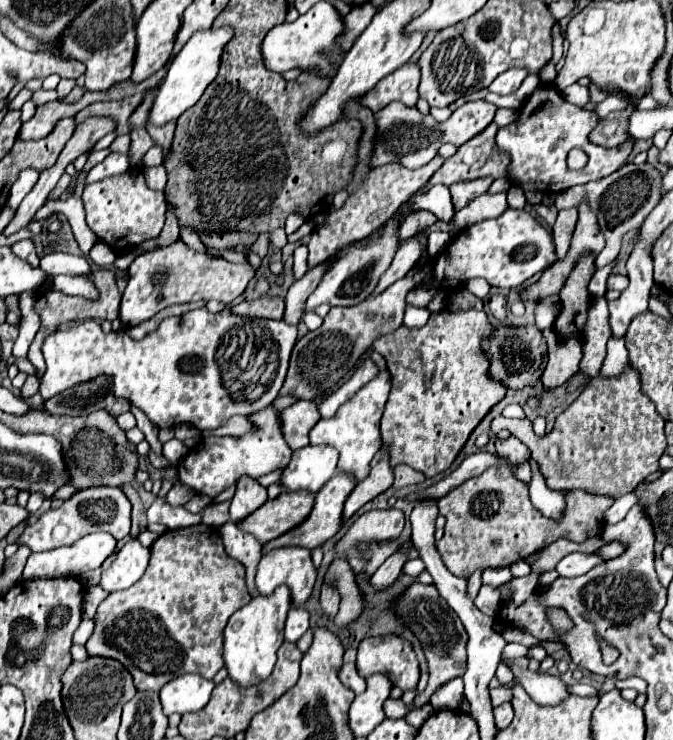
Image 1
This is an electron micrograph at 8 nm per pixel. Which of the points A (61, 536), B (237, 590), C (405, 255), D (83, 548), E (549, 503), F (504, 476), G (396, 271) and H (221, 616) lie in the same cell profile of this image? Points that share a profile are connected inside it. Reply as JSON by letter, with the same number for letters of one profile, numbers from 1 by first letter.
{"A":1,"B":2,"C":3,"D":4,"E":5,"F":6,"G":3,"H":2}

